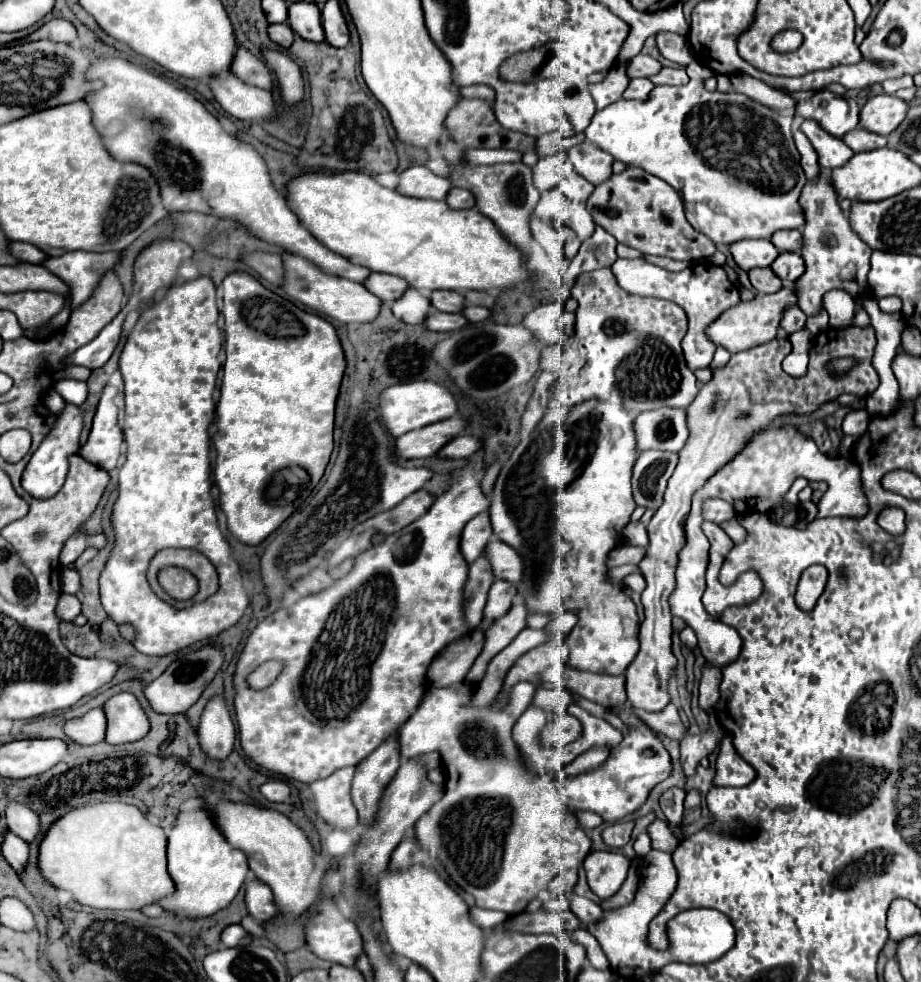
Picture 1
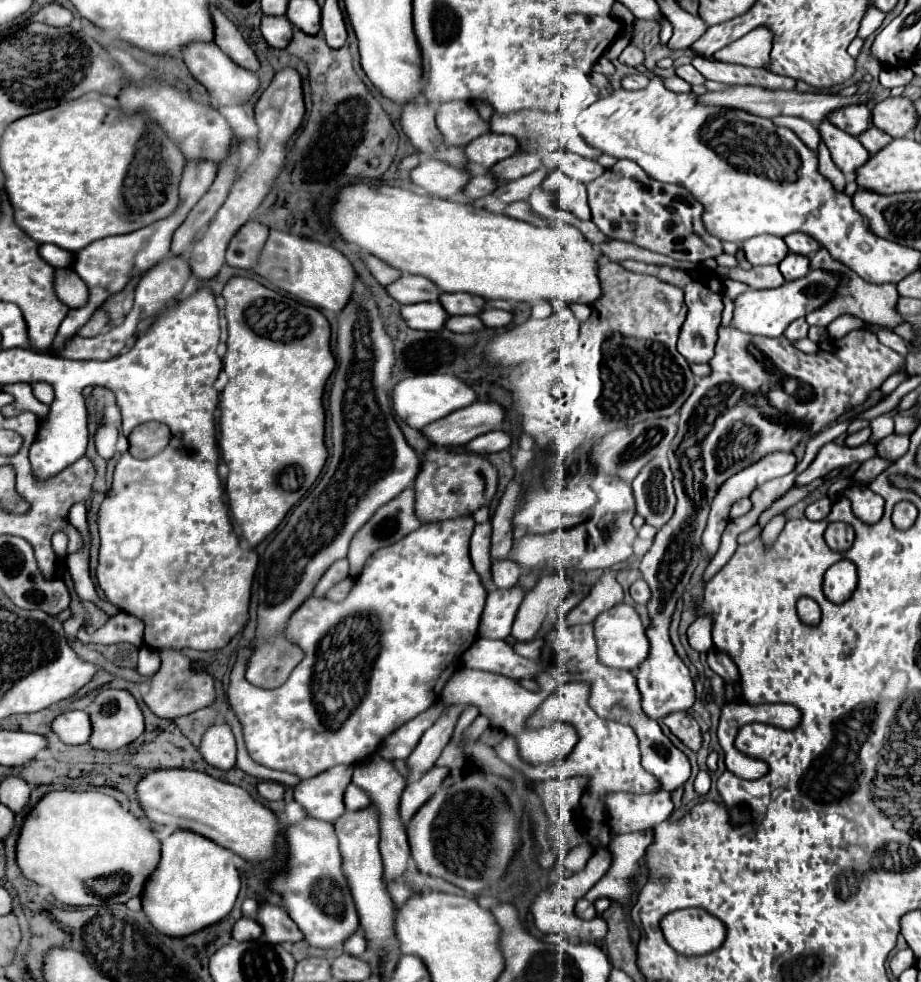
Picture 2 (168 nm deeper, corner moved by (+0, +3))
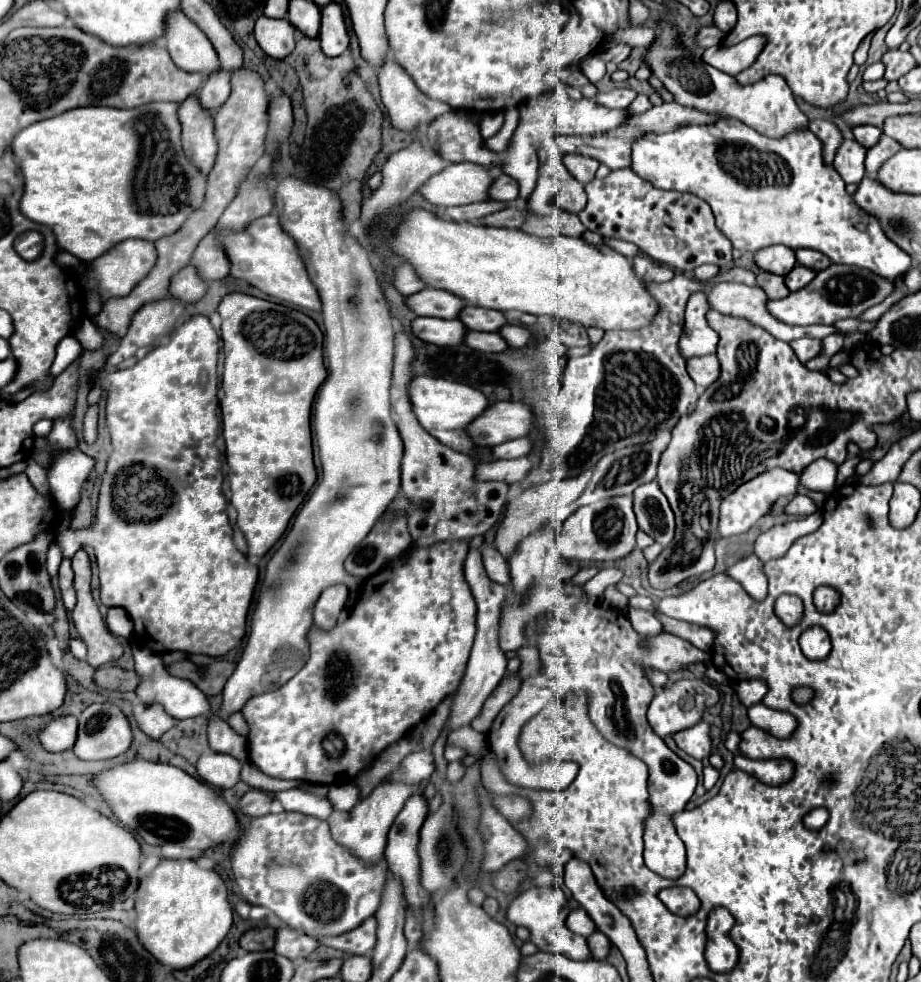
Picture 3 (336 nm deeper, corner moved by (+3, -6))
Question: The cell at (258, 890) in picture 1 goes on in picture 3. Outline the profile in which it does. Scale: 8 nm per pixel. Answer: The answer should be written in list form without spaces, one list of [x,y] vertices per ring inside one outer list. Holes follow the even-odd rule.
[[[281,928],[277,930],[277,940],[273,950],[279,952],[281,956],[287,956],[289,960],[297,960],[297,958],[307,958],[317,946],[319,942],[315,938],[291,928]]]

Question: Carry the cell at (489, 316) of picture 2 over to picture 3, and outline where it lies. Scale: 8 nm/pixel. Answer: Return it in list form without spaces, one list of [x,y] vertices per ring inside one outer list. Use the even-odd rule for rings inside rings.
[[[503,326],[501,336],[509,342],[513,348],[525,348],[533,340],[533,332],[527,330],[525,326]]]

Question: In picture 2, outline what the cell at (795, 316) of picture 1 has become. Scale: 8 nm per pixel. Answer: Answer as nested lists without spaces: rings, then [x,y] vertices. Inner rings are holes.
[[[800,317],[798,321],[792,321],[792,323],[788,325],[786,333],[784,333],[784,337],[786,337],[786,339],[790,339],[790,341],[804,339],[806,335],[808,335],[808,323],[806,323],[806,319],[804,319],[804,317]]]

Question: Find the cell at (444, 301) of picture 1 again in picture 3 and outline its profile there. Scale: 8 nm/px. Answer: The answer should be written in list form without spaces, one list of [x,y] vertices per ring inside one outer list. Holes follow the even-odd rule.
[[[465,306],[459,314],[459,320],[469,328],[469,330],[479,330],[479,332],[499,332],[503,324],[507,324],[507,318],[499,310],[487,310],[487,308],[473,308]]]

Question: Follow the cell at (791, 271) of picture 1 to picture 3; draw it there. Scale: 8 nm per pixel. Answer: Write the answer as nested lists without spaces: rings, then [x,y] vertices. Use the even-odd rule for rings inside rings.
[[[797,264],[797,266],[785,276],[785,284],[787,284],[787,288],[789,288],[791,292],[795,292],[795,290],[805,288],[813,278],[815,278],[815,270]]]

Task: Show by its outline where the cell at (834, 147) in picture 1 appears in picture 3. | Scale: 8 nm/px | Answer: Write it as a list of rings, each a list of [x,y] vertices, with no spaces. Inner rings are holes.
[[[845,140],[835,156],[835,170],[841,174],[841,178],[845,180],[845,184],[859,184],[863,174],[865,174],[865,160],[867,148],[863,148],[857,140]]]

